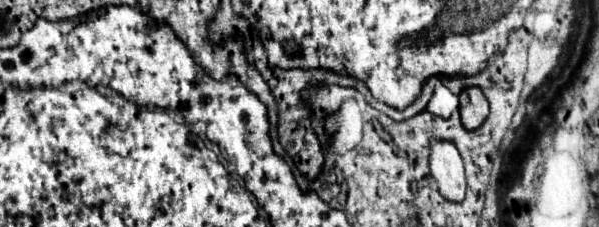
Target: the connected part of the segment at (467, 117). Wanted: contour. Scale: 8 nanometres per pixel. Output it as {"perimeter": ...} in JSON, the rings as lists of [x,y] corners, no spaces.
{"perimeter":[[[465,87],[459,93],[459,111],[461,121],[467,129],[477,129],[489,115],[489,103],[479,87]]]}

